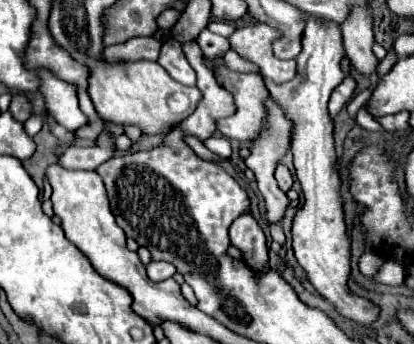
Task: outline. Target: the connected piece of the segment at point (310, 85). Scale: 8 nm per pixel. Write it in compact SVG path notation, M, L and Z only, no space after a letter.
M308 16L302 40L302 52L296 56L296 76L290 82L274 84L264 78L276 104L284 110L286 118L292 122L290 150L294 154L296 176L302 184L306 202L298 208L292 226L292 248L298 264L306 270L312 286L348 320L368 328L378 320L380 308L366 298L350 292L346 286L350 274L350 240L346 236L342 200L338 194L338 172L336 172L336 152L334 152L334 122L328 114L328 100L332 90L342 82L344 74L340 70L340 58L344 56L344 46L340 38L340 28L334 22Z

